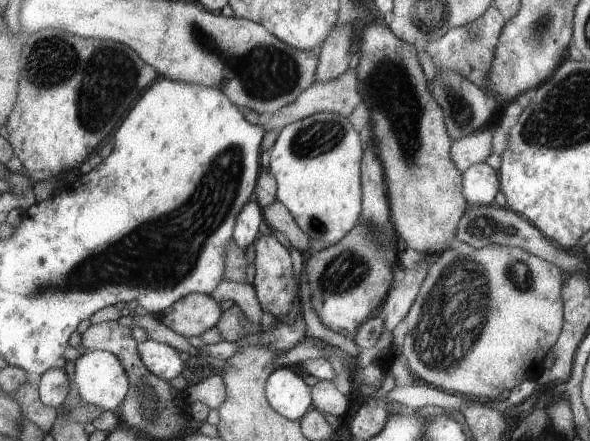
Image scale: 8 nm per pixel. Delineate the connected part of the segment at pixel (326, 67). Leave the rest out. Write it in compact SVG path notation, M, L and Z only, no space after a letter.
M353 22L334 26L324 45L317 51L320 56L320 65L317 67L316 81L333 80L348 69L352 26Z

